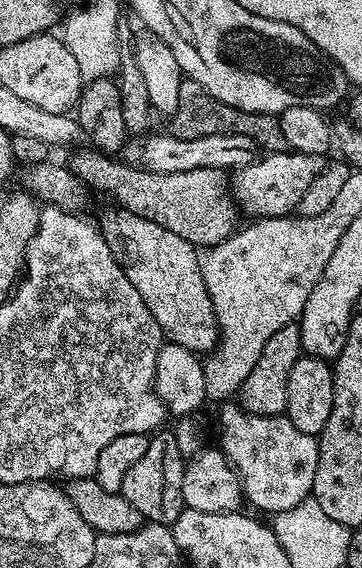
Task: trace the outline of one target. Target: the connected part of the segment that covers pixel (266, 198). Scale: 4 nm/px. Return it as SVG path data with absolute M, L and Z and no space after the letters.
M282 150L265 157L263 155L258 161L245 165L230 176L231 194L242 204L245 211L247 206L251 217L278 219L290 216L298 208L305 189L313 185L313 177L317 177L317 173L321 173L325 165L324 156Z

